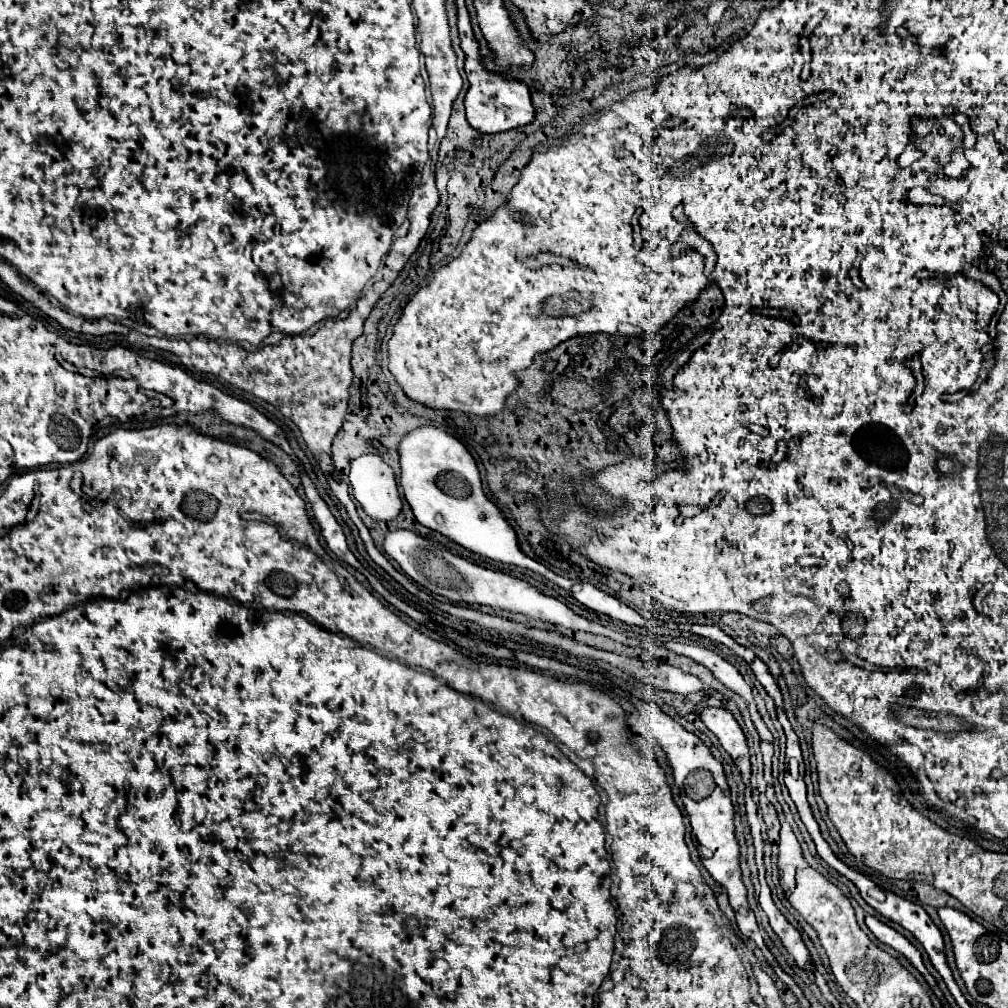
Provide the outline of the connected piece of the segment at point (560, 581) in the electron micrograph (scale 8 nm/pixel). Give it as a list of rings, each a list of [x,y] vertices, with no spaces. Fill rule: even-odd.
[[[423,425],[423,427],[409,431],[409,435],[403,435],[397,451],[399,451],[399,465],[401,465],[399,483],[403,487],[407,503],[413,509],[415,519],[421,525],[445,535],[447,539],[459,543],[461,547],[465,547],[481,557],[529,569],[529,571],[545,577],[547,581],[553,581],[561,589],[569,591],[579,603],[583,603],[585,607],[589,607],[597,613],[609,615],[609,617],[619,619],[629,625],[647,627],[648,621],[637,611],[633,611],[631,607],[621,603],[619,599],[603,593],[602,590],[593,587],[591,583],[565,579],[565,577],[553,573],[551,569],[547,569],[543,563],[527,557],[517,545],[517,535],[515,535],[513,527],[505,521],[505,517],[497,509],[497,505],[485,497],[477,463],[471,457],[471,453],[467,451],[467,447],[457,437],[453,437],[451,433],[447,433],[439,427]]]

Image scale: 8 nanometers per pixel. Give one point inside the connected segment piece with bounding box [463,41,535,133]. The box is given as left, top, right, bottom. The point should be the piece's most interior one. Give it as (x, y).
(494, 103)

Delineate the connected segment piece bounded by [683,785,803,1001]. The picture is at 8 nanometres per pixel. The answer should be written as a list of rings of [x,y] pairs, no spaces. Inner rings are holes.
[[[715,785],[715,791],[713,791],[709,797],[705,797],[705,799],[701,799],[701,801],[683,801],[683,803],[685,803],[685,811],[687,811],[687,815],[689,815],[689,823],[691,823],[691,827],[693,827],[693,835],[697,837],[697,841],[699,841],[703,847],[707,847],[707,849],[713,851],[713,857],[711,857],[711,859],[703,859],[703,867],[709,871],[709,875],[711,875],[719,885],[723,885],[723,887],[727,889],[727,893],[729,893],[729,903],[731,903],[733,911],[735,911],[735,917],[737,917],[737,927],[739,927],[739,931],[741,931],[745,937],[749,937],[749,939],[753,939],[753,941],[757,943],[757,947],[761,949],[763,957],[767,959],[767,963],[769,963],[769,965],[773,967],[773,971],[777,973],[777,977],[797,995],[797,999],[803,1001],[801,989],[799,989],[799,987],[795,985],[795,981],[777,965],[775,957],[771,955],[771,951],[769,951],[769,949],[765,947],[765,943],[763,943],[763,937],[761,937],[761,931],[759,931],[759,927],[757,927],[755,915],[749,913],[747,889],[745,889],[743,881],[741,881],[741,869],[739,869],[739,845],[737,845],[737,839],[735,839],[735,825],[733,825],[733,815],[735,815],[735,811],[733,811],[733,805],[731,805],[729,789],[727,789],[727,787]]]

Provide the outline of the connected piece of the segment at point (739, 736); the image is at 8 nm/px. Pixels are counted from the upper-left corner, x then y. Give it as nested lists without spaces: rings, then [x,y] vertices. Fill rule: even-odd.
[[[705,707],[701,711],[701,721],[721,741],[721,747],[731,755],[737,769],[741,771],[743,783],[749,783],[749,775],[751,775],[749,749],[747,749],[745,735],[737,725],[735,717],[731,715],[731,711],[723,707]]]

